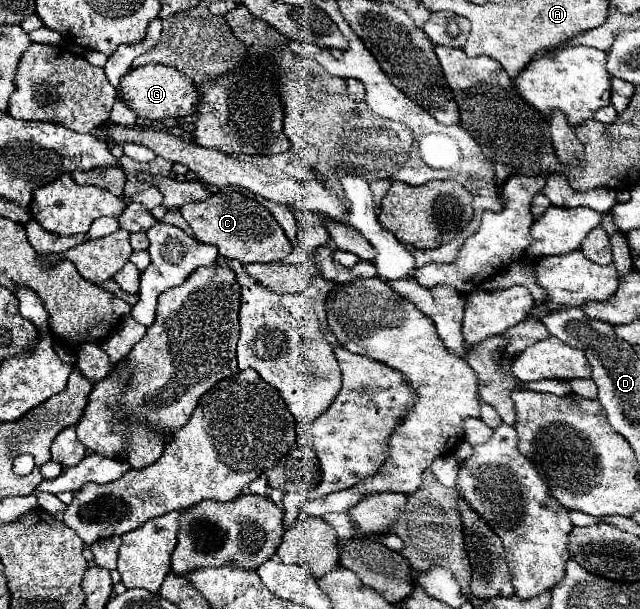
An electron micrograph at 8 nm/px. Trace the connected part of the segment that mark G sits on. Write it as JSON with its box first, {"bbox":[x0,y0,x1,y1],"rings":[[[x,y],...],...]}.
{"bbox":[120,64,200,120],"rings":[[[148,64],[130,70],[120,84],[120,96],[140,118],[148,120],[190,116],[196,112],[196,106],[200,104],[200,90],[194,84],[194,80],[184,76],[182,72],[176,72],[176,68],[162,64]]]}

